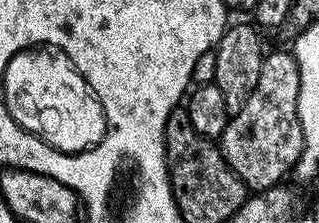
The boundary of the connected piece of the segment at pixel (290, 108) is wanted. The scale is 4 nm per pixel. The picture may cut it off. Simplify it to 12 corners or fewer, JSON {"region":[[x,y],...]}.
{"region":[[268,52],[217,144],[248,190],[303,151],[298,63]]}

